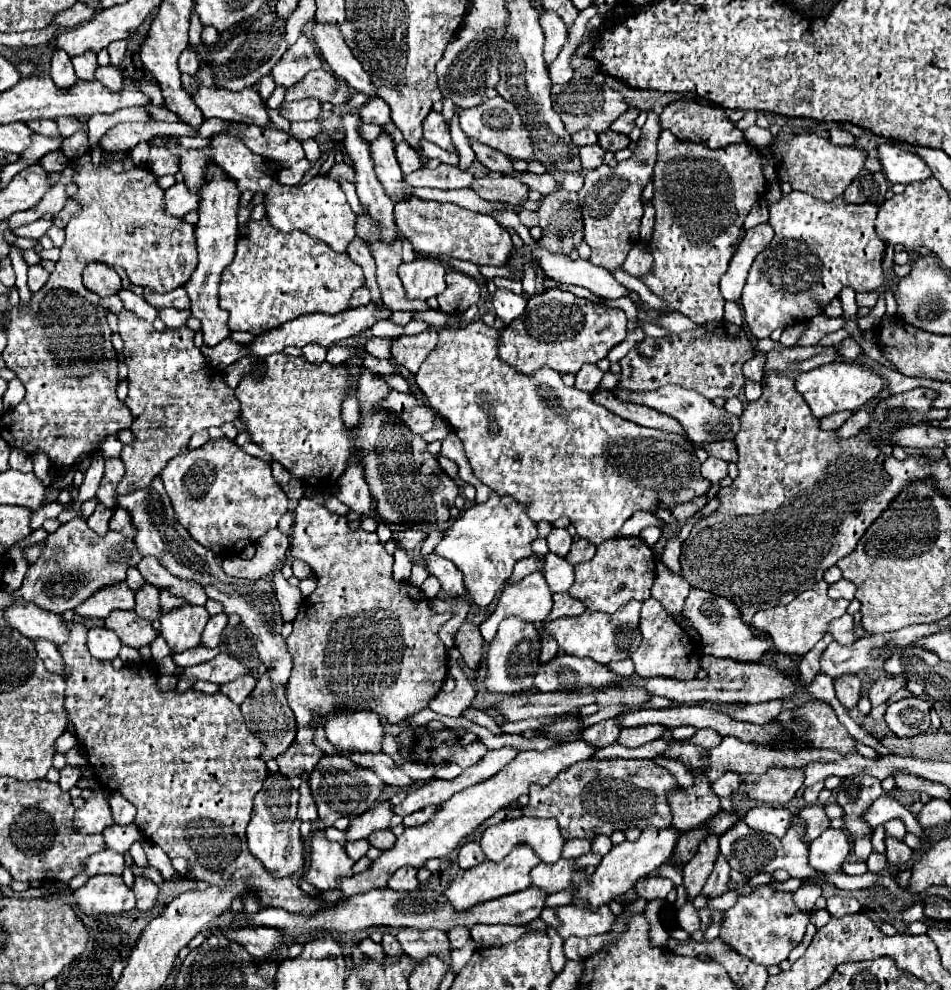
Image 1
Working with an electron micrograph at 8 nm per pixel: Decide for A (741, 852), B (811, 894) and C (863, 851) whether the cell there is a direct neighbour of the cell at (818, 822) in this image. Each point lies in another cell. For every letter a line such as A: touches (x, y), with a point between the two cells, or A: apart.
A: touches (805, 832)
B: apart
C: apart

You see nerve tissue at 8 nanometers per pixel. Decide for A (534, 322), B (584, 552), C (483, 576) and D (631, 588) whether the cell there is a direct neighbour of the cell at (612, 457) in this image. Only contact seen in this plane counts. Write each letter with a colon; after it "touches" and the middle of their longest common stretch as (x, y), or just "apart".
A: touches (516, 368)
B: touches (588, 540)
C: touches (518, 502)
D: touches (606, 540)

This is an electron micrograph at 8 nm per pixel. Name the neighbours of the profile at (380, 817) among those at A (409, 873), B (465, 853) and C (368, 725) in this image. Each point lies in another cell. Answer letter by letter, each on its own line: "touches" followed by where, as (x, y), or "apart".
A: apart
B: apart
C: apart

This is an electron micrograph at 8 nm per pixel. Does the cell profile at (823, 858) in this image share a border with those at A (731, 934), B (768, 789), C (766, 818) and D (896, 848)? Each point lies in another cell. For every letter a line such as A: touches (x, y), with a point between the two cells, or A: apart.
A: apart
B: apart
C: apart
D: apart

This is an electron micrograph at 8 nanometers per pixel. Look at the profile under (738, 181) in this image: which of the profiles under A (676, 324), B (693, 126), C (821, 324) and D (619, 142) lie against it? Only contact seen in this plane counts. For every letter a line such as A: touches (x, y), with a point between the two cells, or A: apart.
A: touches (686, 316)
B: touches (700, 142)
C: apart
D: apart

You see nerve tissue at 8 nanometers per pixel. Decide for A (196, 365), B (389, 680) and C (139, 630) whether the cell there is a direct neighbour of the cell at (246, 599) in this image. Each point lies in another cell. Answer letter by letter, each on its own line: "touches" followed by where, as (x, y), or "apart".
A: touches (138, 488)
B: touches (292, 663)
C: apart

